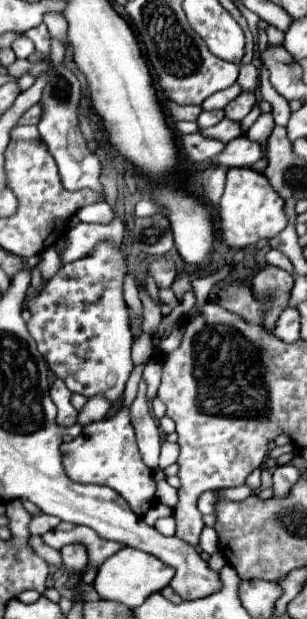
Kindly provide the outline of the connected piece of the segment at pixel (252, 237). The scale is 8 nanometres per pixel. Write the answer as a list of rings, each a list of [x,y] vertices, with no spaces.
[[[229,169],[225,181],[225,193],[219,203],[219,233],[225,245],[243,249],[255,245],[261,239],[271,239],[287,227],[285,201],[271,189],[267,177],[253,169]]]

